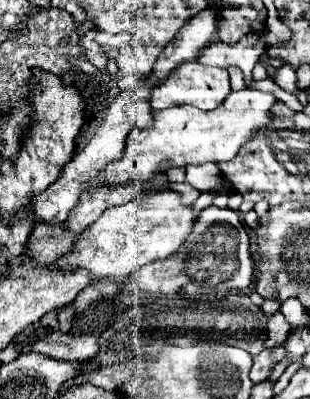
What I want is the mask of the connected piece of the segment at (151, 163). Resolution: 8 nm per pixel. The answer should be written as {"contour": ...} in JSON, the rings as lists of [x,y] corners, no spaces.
{"contour":[[[245,88],[241,92],[231,92],[225,98],[225,102],[211,112],[199,110],[189,104],[173,106],[169,110],[157,110],[151,128],[129,132],[123,158],[107,166],[101,182],[127,184],[131,180],[147,180],[153,172],[159,170],[161,162],[167,162],[169,166],[227,162],[239,152],[239,148],[245,142],[253,140],[263,126],[269,126],[273,122],[271,108],[275,104],[277,104],[275,94]]]}

